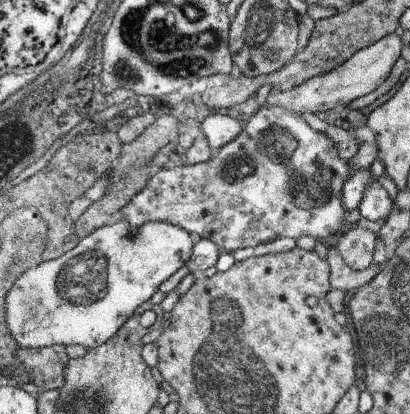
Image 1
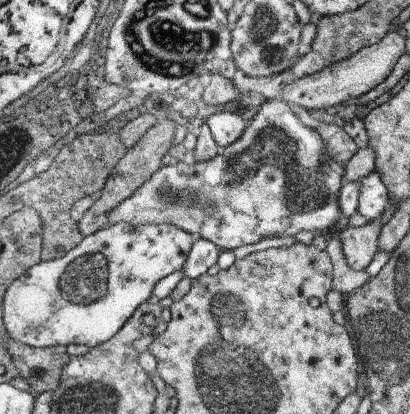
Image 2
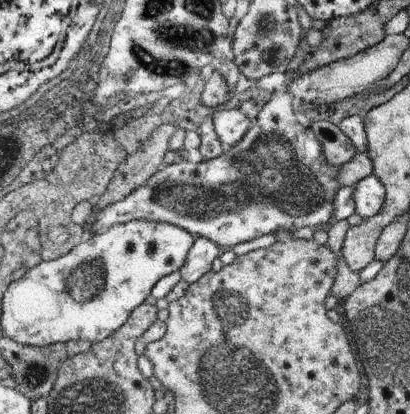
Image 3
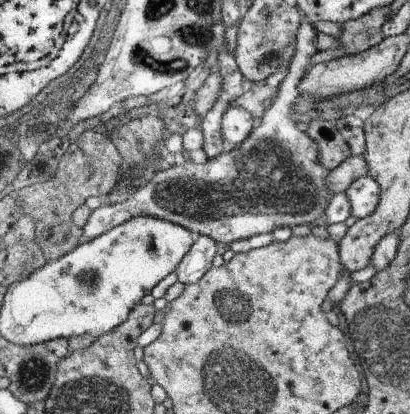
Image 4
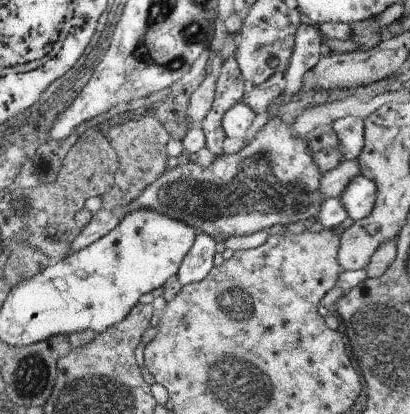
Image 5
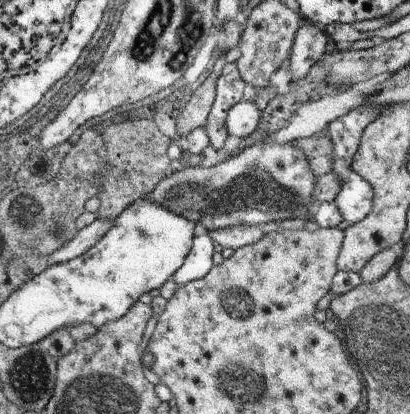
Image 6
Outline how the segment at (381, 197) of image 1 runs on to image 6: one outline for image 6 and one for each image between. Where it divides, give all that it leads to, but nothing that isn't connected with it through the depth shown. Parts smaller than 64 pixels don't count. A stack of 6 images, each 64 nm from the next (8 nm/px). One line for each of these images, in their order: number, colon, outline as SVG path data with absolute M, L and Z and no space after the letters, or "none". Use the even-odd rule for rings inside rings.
2: M373 170L369 176L359 180L359 200L357 200L357 212L367 218L367 222L379 220L383 210L389 206L389 194L387 186L379 178L379 174Z
3: M363 178L357 184L353 184L353 204L355 204L355 214L359 214L363 220L375 216L385 202L385 188L383 184L375 178Z
4: M357 178L347 190L345 196L351 206L351 216L363 220L371 216L379 202L379 184L373 178Z
5: M355 176L341 192L339 202L345 208L347 218L357 222L371 216L371 212L375 210L375 198L377 198L375 184L363 176Z
6: M365 96L363 100L363 108L355 108L355 112L347 112L345 116L341 118L335 118L333 122L327 124L327 136L331 138L331 144L333 144L333 152L331 152L331 158L333 158L333 170L337 176L339 176L339 192L337 196L333 198L333 204L335 208L339 210L341 214L341 220L349 222L349 224L359 224L365 216L371 216L371 208L375 206L375 194L373 194L373 188L371 184L367 184L363 178L359 178L359 174L353 172L353 156L359 148L359 142L361 142L361 134L363 134L363 128L369 128L371 122L375 122L385 110L391 110L393 104L387 104L387 100L379 100L379 96Z

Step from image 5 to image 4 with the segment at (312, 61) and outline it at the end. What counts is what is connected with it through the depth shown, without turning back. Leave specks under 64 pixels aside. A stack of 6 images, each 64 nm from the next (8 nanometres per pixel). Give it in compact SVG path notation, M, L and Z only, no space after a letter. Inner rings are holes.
M301 14L301 24L297 30L297 40L295 40L295 54L287 66L287 74L281 82L281 86L277 88L275 100L273 104L263 110L261 116L261 124L257 128L253 128L247 138L231 152L227 154L219 154L217 158L207 160L205 164L193 164L191 160L181 164L181 166L165 166L163 170L159 170L151 182L147 182L143 188L139 188L131 198L127 198L121 204L101 204L97 210L91 212L91 216L87 218L85 226L81 228L81 240L79 244L87 244L99 236L103 236L105 232L109 232L111 228L117 228L119 224L135 218L135 216L153 216L153 218L163 218L169 220L173 224L179 224L191 232L197 232L199 236L209 236L211 240L215 240L217 244L221 244L223 248L227 248L231 242L237 240L247 240L259 234L271 234L277 228L293 228L293 226L315 226L323 222L323 212L327 212L327 204L331 202L331 196L335 192L327 190L327 174L329 170L323 168L319 164L319 150L315 140L311 140L311 136L307 136L307 132L299 130L297 118L291 112L291 106L297 98L297 82L307 74L305 66L311 68L311 56L317 54L319 50L315 48L315 28L313 24L307 22L307 18Z

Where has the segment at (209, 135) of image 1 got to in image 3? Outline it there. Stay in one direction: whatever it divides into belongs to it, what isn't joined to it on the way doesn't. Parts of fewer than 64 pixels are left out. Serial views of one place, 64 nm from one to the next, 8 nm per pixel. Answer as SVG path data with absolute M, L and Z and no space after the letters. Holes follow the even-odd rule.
M223 110L213 114L213 124L215 124L215 134L223 144L235 146L243 140L245 132L251 128L249 120L243 112L239 110Z

